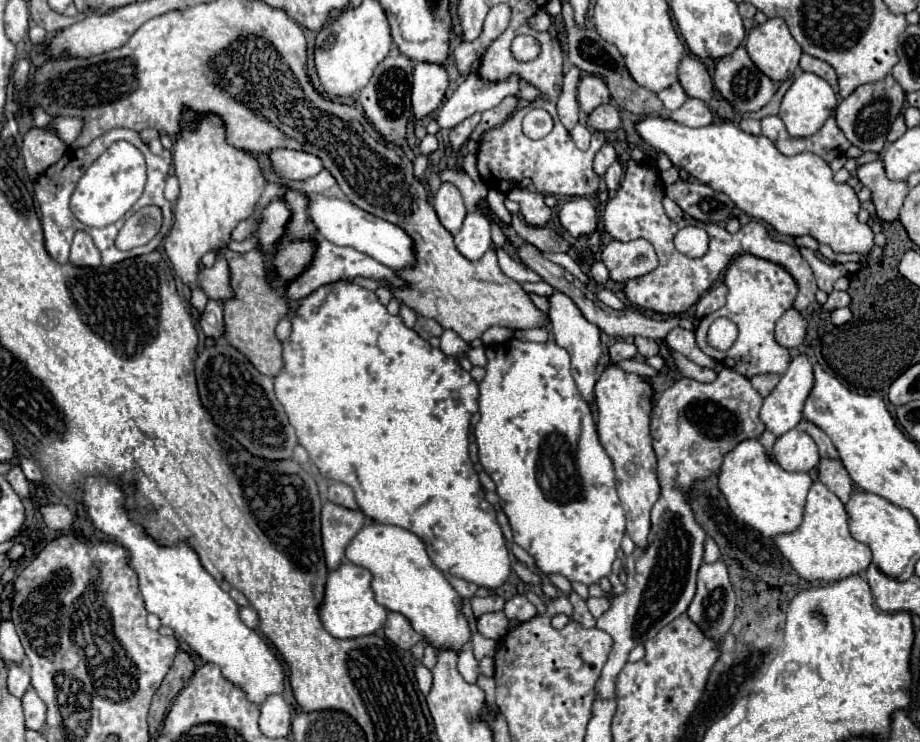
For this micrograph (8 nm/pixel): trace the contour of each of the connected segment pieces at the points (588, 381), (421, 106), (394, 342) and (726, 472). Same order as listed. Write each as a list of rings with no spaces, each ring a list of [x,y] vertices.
[[[554,292],[550,296],[550,312],[548,312],[548,318],[552,322],[552,334],[554,334],[554,340],[560,348],[564,348],[570,358],[572,358],[572,376],[578,384],[578,390],[582,394],[582,398],[586,402],[592,400],[592,392],[594,392],[594,384],[596,384],[596,364],[600,360],[600,354],[602,354],[602,342],[600,342],[600,330],[596,324],[590,324],[582,312],[578,310],[578,306],[562,292]]]
[[[418,62],[412,82],[412,112],[416,120],[422,120],[438,110],[448,88],[448,76],[444,66]]]
[[[336,280],[334,284],[326,284],[318,290],[314,290],[310,296],[306,296],[306,300],[300,300],[298,308],[292,316],[292,334],[290,334],[288,342],[284,342],[282,346],[284,346],[284,350],[282,350],[284,366],[282,366],[280,374],[274,378],[274,392],[278,396],[278,402],[284,406],[284,412],[288,416],[290,424],[296,430],[298,442],[306,448],[310,460],[318,466],[320,474],[330,480],[352,486],[360,510],[374,522],[406,528],[406,530],[414,532],[420,540],[424,540],[426,552],[438,570],[458,576],[462,580],[474,582],[484,588],[502,586],[511,572],[510,552],[506,546],[506,540],[502,536],[502,530],[498,528],[494,508],[486,502],[484,496],[480,496],[482,486],[478,482],[478,474],[474,472],[474,466],[468,456],[470,418],[478,410],[478,384],[474,382],[474,378],[468,372],[464,372],[452,356],[446,356],[440,348],[432,348],[428,344],[428,340],[420,338],[412,328],[406,328],[406,324],[402,324],[402,318],[390,314],[386,310],[386,306],[380,304],[380,300],[374,292],[364,290],[358,284],[348,282],[348,280]]]
[[[744,440],[726,454],[718,480],[734,516],[770,538],[794,532],[794,528],[802,524],[806,494],[814,482],[806,472],[786,472],[778,462],[768,458],[758,440]]]

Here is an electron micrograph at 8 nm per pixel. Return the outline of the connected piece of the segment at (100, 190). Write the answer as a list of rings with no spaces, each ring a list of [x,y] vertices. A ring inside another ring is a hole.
[[[120,140],[114,142],[80,178],[70,208],[82,224],[102,228],[122,218],[134,206],[134,202],[142,196],[144,184],[146,184],[146,162],[142,152],[138,152],[138,148],[134,148],[130,142]]]

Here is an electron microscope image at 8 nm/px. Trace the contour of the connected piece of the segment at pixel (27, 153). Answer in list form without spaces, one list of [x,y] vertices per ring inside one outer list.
[[[52,126],[30,128],[20,144],[20,156],[24,158],[28,176],[34,180],[50,164],[56,164],[62,156],[62,148],[64,152],[68,150]]]

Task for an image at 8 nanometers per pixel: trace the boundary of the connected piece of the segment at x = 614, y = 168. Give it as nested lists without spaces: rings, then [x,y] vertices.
[[[616,158],[616,162],[608,168],[608,172],[606,172],[606,176],[604,176],[604,180],[606,180],[606,184],[608,184],[608,190],[616,190],[616,188],[618,188],[620,178],[622,178],[622,172],[624,172],[624,168],[622,168],[622,164],[620,164],[620,158]]]

